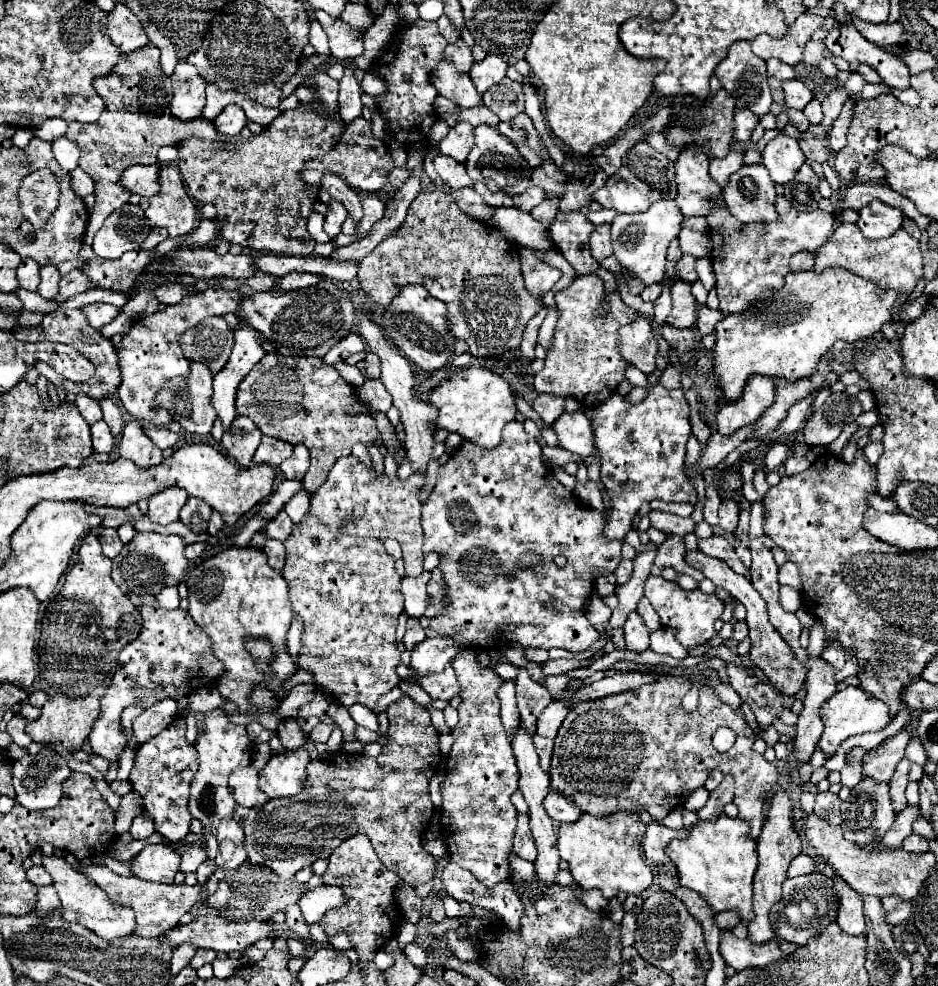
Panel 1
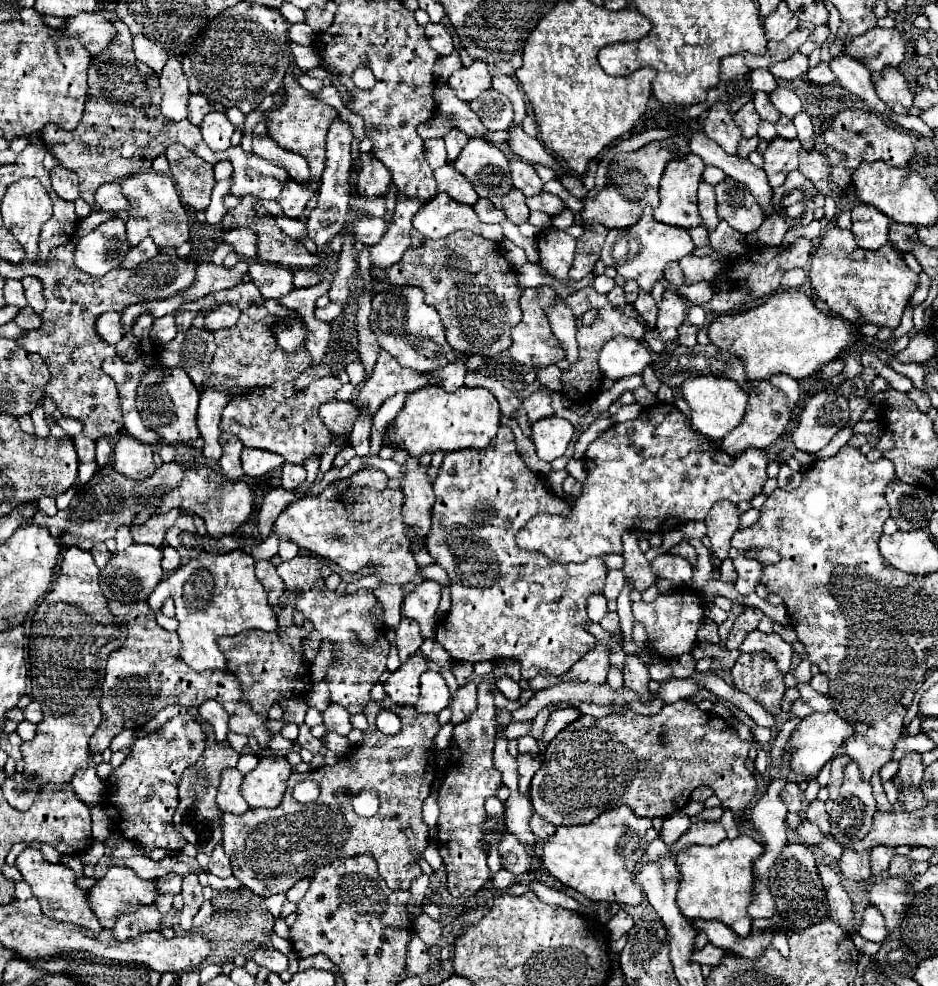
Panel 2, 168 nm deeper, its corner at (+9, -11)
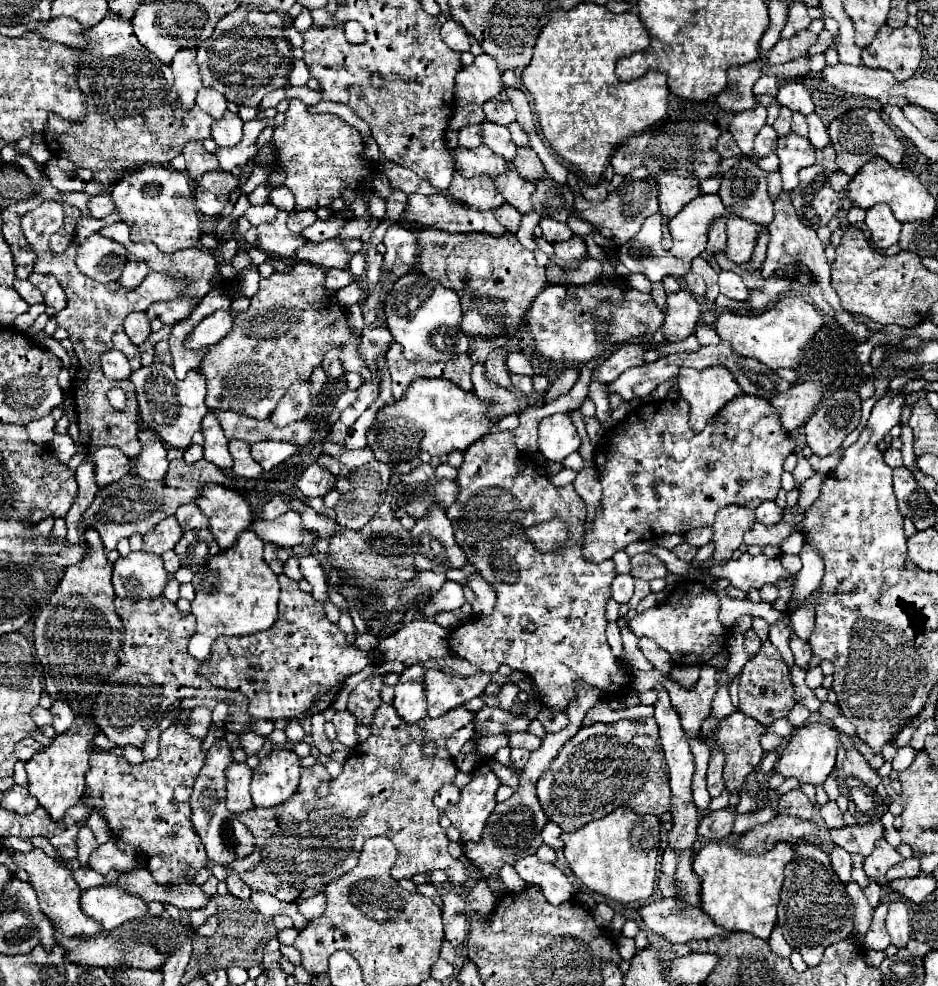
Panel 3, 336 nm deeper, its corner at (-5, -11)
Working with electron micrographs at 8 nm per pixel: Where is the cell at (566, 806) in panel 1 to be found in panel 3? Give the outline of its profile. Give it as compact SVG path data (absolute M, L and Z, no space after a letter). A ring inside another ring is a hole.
M546 823L544 825L544 829L542 829L542 839L544 839L544 843L546 845L550 845L550 847L554 847L556 851L560 851L562 849L562 829L556 825L556 823Z

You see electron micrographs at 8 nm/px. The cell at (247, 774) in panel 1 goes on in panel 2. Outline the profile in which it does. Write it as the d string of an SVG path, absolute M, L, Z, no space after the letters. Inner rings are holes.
M226 769L222 771L222 783L218 787L216 803L224 813L234 813L234 815L244 815L250 805L244 803L244 797L240 795L240 785L242 785L244 775L238 769Z

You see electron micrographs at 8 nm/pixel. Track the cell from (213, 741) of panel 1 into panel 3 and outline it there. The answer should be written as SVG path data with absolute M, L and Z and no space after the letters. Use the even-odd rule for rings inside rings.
M216 739L212 747L206 753L206 763L194 783L194 793L192 793L192 825L206 849L206 855L212 863L216 865L230 865L238 857L246 857L256 849L256 839L244 827L244 823L238 821L238 817L226 809L226 767L232 763L230 747L224 739Z

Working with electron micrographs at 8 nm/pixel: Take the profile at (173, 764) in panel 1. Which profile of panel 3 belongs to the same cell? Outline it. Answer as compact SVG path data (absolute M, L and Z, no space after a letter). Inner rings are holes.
M188 719L176 725L170 725L166 731L162 731L160 755L140 765L130 765L124 757L116 757L110 751L94 751L90 755L90 771L86 773L86 791L84 791L86 805L98 811L106 819L114 837L140 849L142 857L146 859L146 869L150 873L156 873L154 879L158 885L174 885L180 879L188 879L190 883L194 883L194 877L198 875L202 867L206 867L206 861L208 861L204 855L200 837L196 835L190 821L192 785L198 777L198 771L204 765L204 753L200 751L202 741L188 735L186 729L188 729Z

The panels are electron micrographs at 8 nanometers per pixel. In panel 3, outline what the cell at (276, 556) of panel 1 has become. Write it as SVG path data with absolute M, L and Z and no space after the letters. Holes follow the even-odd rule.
M284 573L278 575L280 583L280 613L276 623L258 633L244 637L218 637L214 641L212 653L200 667L196 675L208 679L214 687L240 691L248 697L248 715L254 719L292 719L292 717L310 717L314 713L322 713L332 705L338 691L344 685L344 679L352 673L362 671L368 665L368 653L360 651L354 643L346 641L346 635L338 629L338 625L330 623L324 613L324 605L318 603L312 595L304 593L296 581L288 579Z

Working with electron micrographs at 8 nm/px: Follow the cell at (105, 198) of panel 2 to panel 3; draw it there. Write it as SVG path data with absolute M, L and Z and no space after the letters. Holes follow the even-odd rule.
M94 195L88 201L88 211L90 211L90 217L102 219L114 211L112 199L108 199L108 195Z

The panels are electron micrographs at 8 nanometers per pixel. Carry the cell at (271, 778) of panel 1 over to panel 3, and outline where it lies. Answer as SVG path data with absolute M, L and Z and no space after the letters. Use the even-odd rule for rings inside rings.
M272 749L252 771L250 793L256 807L274 807L292 797L300 781L300 759L292 749Z

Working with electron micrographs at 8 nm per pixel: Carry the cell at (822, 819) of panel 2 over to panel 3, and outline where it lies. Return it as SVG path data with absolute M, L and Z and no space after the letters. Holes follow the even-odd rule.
M828 801L828 803L820 809L820 815L822 815L824 823L826 823L830 829L840 829L840 827L844 827L842 811L838 809L836 801Z

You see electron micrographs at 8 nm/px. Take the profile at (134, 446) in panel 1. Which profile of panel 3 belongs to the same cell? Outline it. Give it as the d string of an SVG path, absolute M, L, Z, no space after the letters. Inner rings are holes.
M140 429L138 439L142 443L142 451L136 459L136 471L146 481L160 481L168 471L168 459L162 441L150 429Z

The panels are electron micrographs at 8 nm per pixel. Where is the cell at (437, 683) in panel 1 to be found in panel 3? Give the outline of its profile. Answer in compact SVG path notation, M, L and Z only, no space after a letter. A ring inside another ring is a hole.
M428 669L424 673L428 715L440 717L450 709L468 703L472 697L482 695L490 681L492 677L488 673L478 673L462 679L462 677L450 677L438 669Z

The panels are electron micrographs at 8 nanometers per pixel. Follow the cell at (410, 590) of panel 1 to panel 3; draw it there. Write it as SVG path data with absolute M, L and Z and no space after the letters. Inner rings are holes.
M446 581L440 591L432 593L432 599L428 601L428 605L424 609L424 615L434 617L436 613L442 613L442 611L454 611L454 609L462 607L464 603L466 601L462 595L462 585L456 581Z

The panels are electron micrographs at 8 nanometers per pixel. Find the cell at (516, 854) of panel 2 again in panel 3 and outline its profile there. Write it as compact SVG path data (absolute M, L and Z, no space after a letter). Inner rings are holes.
M528 855L524 859L518 859L514 869L526 883L540 885L544 897L552 905L560 905L560 903L572 899L572 895L574 895L574 887L570 883L570 879L556 865L540 863L536 859L536 855Z

